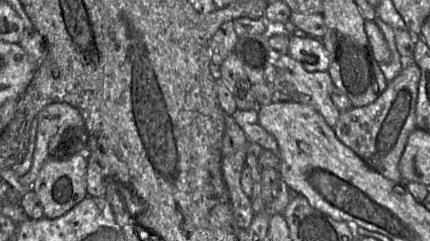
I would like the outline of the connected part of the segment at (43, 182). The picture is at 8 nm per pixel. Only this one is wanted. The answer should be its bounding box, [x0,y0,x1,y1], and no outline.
[31,153,88,219]

